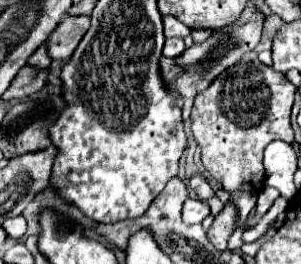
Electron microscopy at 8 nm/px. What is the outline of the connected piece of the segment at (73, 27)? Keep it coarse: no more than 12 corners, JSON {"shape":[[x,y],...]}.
{"shape":[[65,16],[47,40],[51,58],[67,62],[89,30],[89,16]]}

